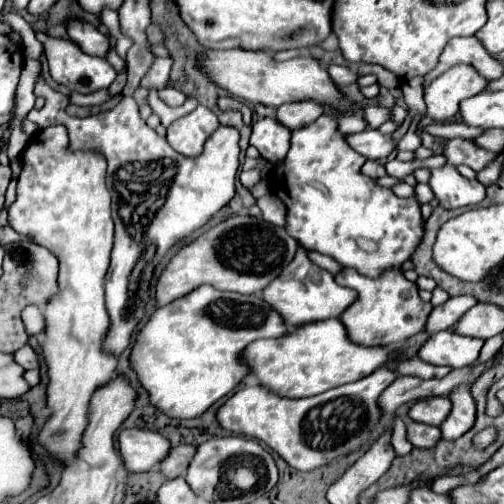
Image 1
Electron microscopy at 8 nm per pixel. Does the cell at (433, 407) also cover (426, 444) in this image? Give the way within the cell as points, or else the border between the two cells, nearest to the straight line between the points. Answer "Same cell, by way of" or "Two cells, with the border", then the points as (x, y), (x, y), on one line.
Two cells, with the border (407, 420), (413, 419), (415, 422), (424, 422), (425, 424), (430, 424), (431, 426), (441, 427)

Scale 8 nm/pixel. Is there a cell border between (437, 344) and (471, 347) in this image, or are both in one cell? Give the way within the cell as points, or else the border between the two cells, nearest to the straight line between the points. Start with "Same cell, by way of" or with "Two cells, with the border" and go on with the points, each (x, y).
Same cell, by way of (460, 353)

